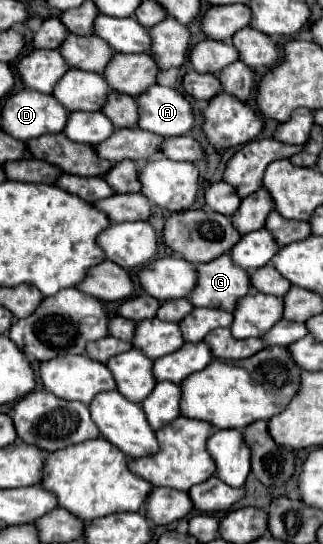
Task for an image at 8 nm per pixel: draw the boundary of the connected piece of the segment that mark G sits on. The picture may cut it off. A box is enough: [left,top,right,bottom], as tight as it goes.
[188,253,252,311]

